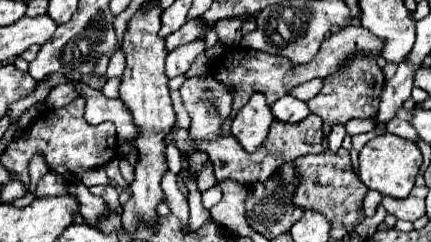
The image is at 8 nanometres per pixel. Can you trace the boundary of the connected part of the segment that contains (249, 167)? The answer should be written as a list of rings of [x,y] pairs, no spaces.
[[[173,130],[171,134],[167,134],[167,144],[173,140],[177,142],[179,150],[207,150],[207,154],[211,154],[211,162],[213,162],[213,170],[215,170],[217,180],[231,178],[243,186],[251,186],[255,182],[263,184],[275,174],[275,170],[279,170],[283,166],[283,158],[279,154],[275,154],[275,156],[267,154],[265,146],[259,146],[253,154],[249,154],[247,150],[243,150],[243,146],[233,136],[223,136],[223,138],[219,138],[219,142],[191,142],[191,138],[185,136],[185,130]]]

